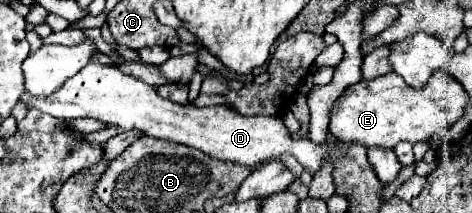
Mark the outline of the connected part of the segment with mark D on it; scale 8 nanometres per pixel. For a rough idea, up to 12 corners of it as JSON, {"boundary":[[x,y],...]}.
{"boundary":[[90,60],[20,100],[252,168],[290,154],[314,176],[346,148],[292,138],[280,116],[196,108]]}

